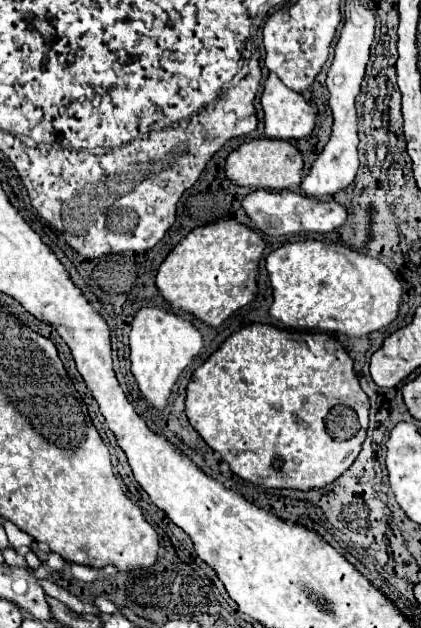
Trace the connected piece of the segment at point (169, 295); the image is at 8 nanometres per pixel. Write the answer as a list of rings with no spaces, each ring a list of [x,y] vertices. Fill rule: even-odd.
[[[233,220],[213,222],[191,230],[161,262],[155,284],[173,310],[189,312],[207,326],[219,326],[237,308],[255,298],[259,256],[265,248],[261,236]]]

